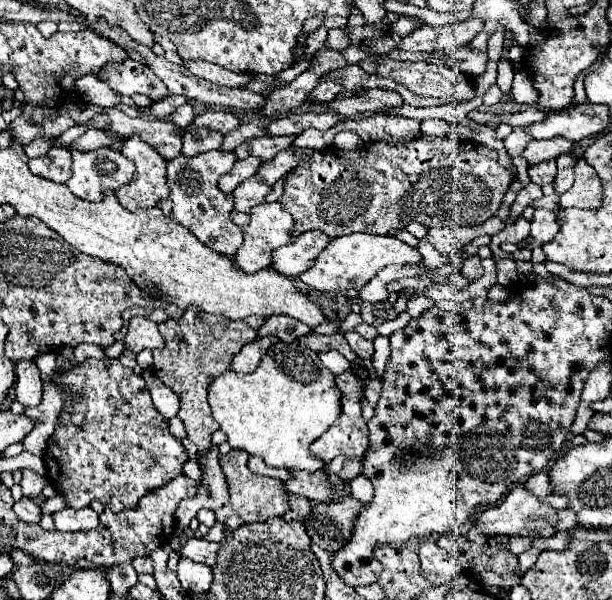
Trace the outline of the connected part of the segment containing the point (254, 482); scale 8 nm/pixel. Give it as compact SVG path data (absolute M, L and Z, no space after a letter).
M232 450L226 456L220 456L220 466L224 470L224 476L230 488L230 500L222 508L214 510L214 514L216 514L216 522L232 530L250 522L266 522L270 516L282 516L290 508L286 500L288 494L282 490L280 480L250 472L246 462L248 462L248 452L244 450Z

